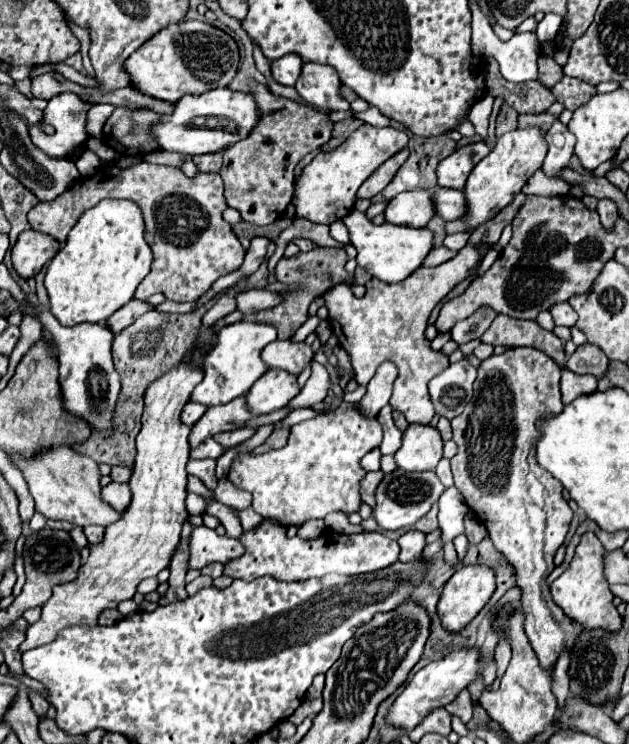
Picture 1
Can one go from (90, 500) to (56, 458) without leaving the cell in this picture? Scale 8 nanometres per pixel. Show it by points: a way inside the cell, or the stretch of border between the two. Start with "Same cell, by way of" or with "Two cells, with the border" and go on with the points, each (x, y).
Same cell, by way of (71, 481)

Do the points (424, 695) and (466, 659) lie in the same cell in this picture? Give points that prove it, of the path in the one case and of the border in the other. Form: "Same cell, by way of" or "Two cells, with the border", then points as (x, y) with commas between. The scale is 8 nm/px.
Same cell, by way of (424, 690)

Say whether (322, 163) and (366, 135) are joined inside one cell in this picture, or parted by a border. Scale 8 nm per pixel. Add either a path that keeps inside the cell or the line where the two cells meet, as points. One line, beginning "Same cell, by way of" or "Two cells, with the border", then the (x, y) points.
Same cell, by way of (348, 155)

